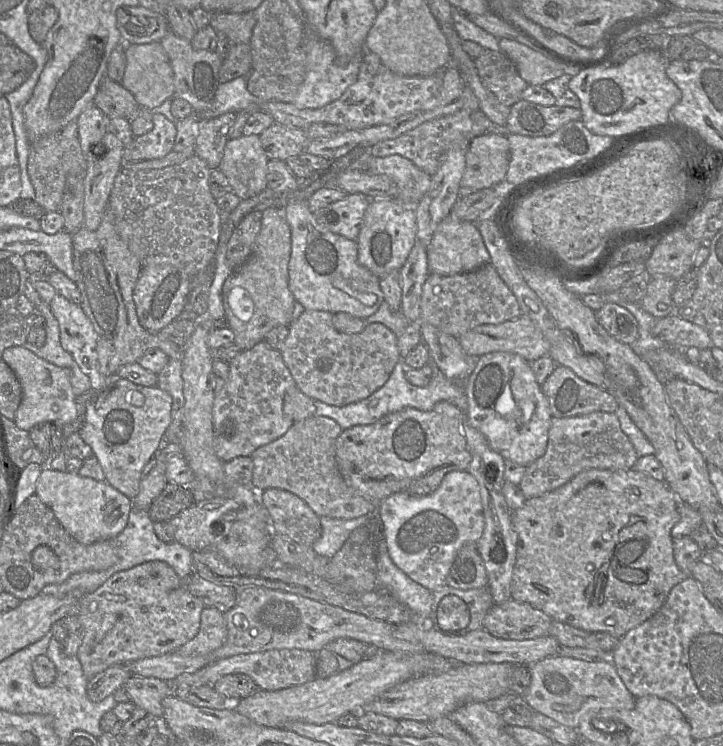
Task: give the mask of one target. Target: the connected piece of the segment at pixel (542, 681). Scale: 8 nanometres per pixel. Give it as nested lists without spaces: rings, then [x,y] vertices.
[[[553,655],[530,666],[531,682],[524,700],[556,722],[577,729],[581,717],[594,709],[632,710],[636,697],[627,689],[609,658],[585,661]]]

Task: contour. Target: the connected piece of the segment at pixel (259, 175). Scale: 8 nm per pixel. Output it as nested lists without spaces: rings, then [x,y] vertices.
[[[242,135],[228,140],[217,169],[228,179],[232,193],[246,200],[267,188],[268,162],[260,135]]]

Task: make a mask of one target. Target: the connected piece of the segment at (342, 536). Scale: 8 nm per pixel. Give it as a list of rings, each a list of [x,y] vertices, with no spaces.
[[[325,516],[319,518],[322,533],[311,547],[316,555],[324,558],[334,556],[354,529],[370,523],[369,516],[360,516],[354,519],[336,519]]]

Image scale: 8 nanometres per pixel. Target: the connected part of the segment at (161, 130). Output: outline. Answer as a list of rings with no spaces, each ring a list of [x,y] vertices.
[[[153,114],[153,129],[135,137],[123,150],[124,163],[161,159],[173,151],[176,125],[162,114]]]

